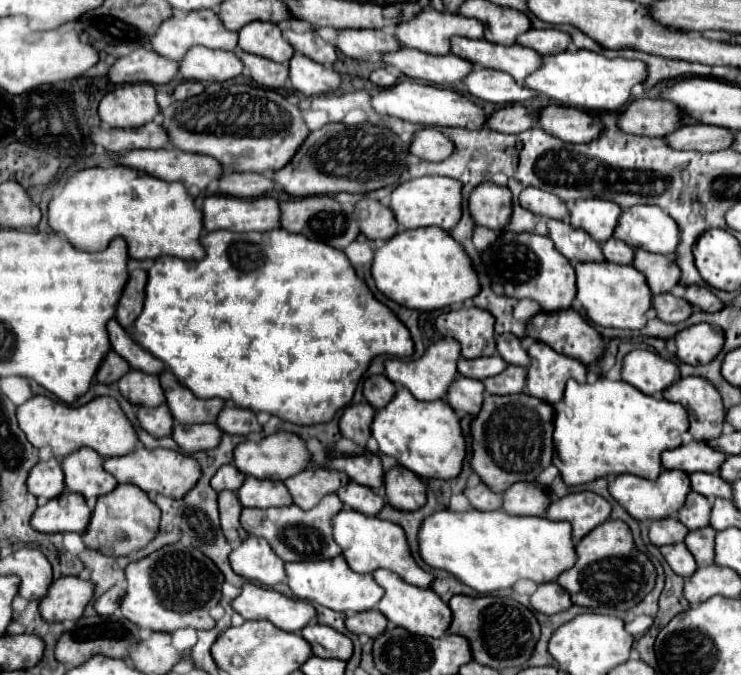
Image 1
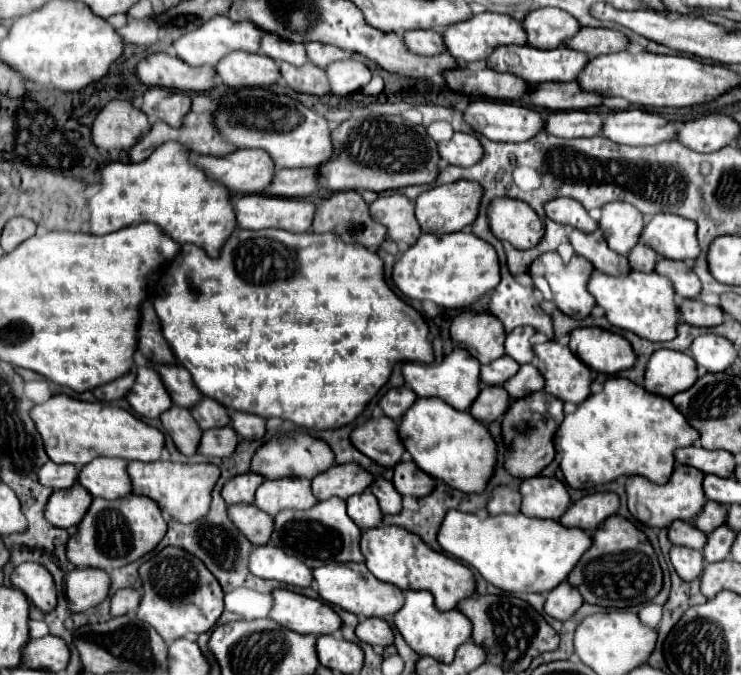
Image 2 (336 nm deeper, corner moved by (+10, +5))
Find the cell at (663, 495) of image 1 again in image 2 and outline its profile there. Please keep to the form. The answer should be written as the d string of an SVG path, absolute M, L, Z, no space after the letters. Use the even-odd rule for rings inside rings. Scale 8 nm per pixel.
M687 465L675 467L669 481L663 485L651 483L649 479L645 479L641 475L631 475L631 477L627 477L627 483L625 483L627 507L637 521L641 521L649 527L657 527L657 529L669 527L677 519L693 521L705 503L701 481L703 481L703 473L697 471L695 467L687 467Z

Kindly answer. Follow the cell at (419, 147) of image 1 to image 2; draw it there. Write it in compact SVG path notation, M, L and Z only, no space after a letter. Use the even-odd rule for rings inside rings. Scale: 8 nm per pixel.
M455 133L449 141L437 143L437 149L441 159L445 159L449 165L459 165L459 167L475 165L483 155L479 139L471 133Z

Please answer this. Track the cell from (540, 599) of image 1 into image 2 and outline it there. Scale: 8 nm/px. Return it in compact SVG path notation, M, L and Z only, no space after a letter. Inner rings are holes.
M567 581L559 583L553 591L547 593L545 613L553 619L565 621L583 605L583 597L577 589L573 589Z

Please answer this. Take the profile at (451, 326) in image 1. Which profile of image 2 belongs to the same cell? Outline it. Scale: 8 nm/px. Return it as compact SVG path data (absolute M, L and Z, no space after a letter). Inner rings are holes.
M465 309L453 317L449 333L455 345L465 347L483 365L499 359L505 353L505 329L501 321L491 313L475 313Z

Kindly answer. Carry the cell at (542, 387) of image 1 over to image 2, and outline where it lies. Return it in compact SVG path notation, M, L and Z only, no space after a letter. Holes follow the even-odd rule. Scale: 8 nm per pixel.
M547 341L533 345L533 351L535 367L545 379L545 393L575 405L587 399L593 371L577 359L569 347L557 341Z

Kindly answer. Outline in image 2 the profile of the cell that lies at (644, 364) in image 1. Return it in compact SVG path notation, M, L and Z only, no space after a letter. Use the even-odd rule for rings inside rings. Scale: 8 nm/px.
M657 349L645 369L643 387L661 397L673 397L697 381L697 365L685 351Z

